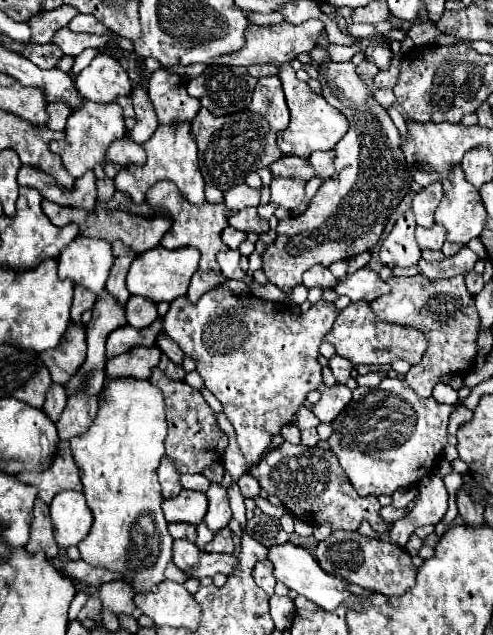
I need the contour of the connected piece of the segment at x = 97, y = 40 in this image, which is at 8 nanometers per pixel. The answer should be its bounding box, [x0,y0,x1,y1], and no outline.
[53,27,115,57]

